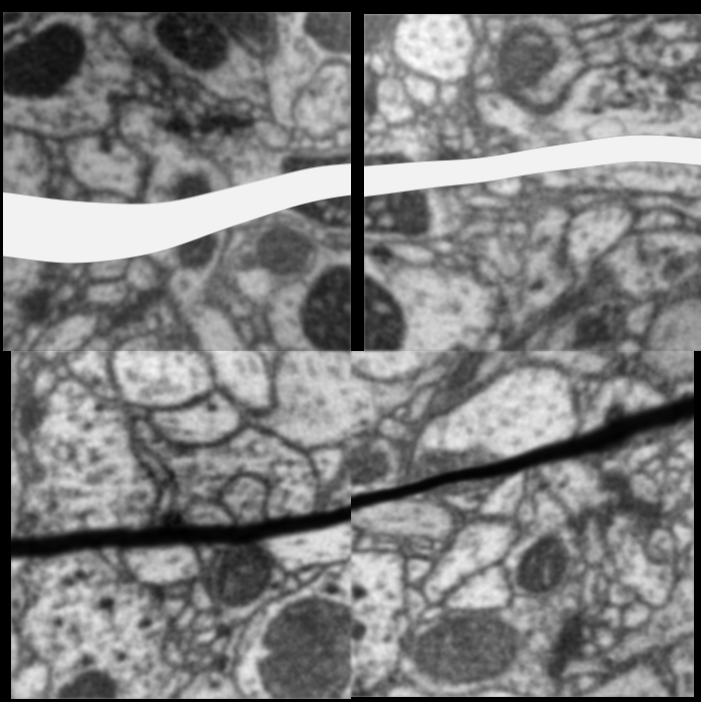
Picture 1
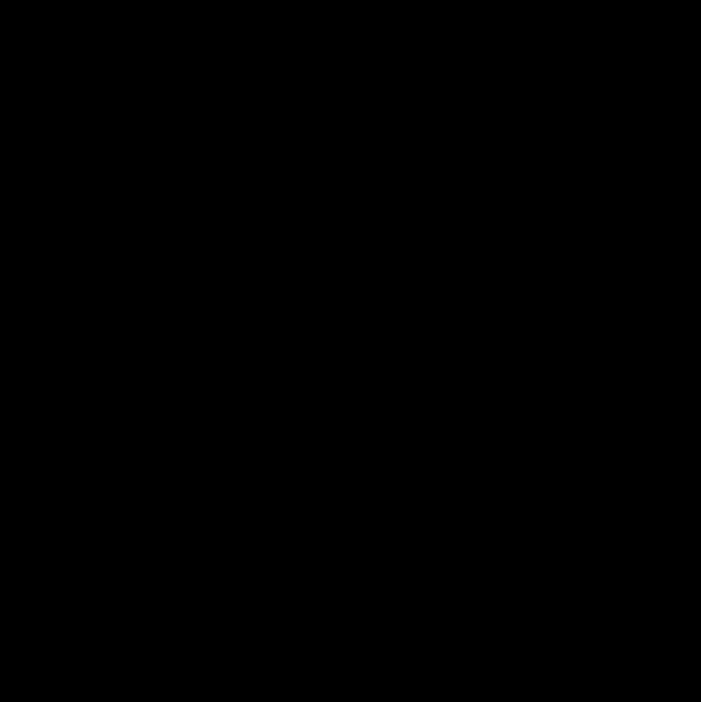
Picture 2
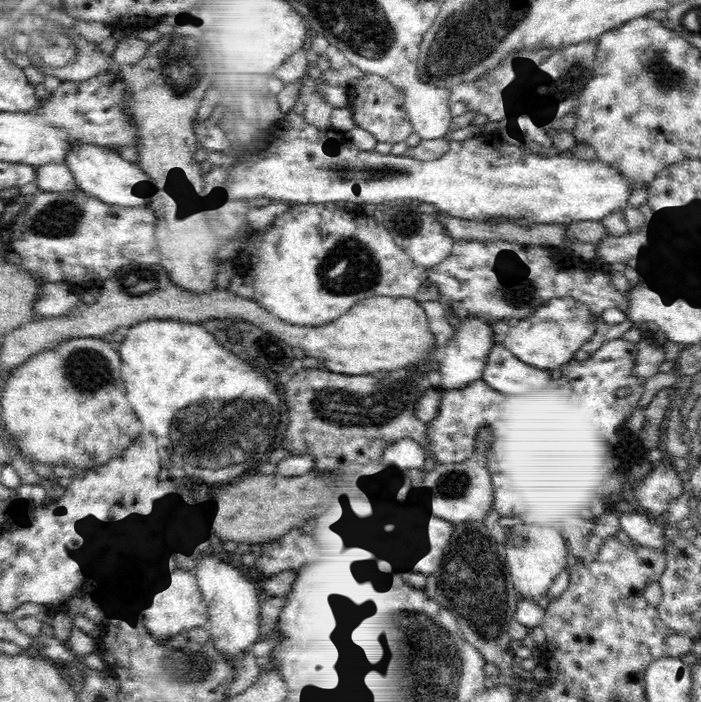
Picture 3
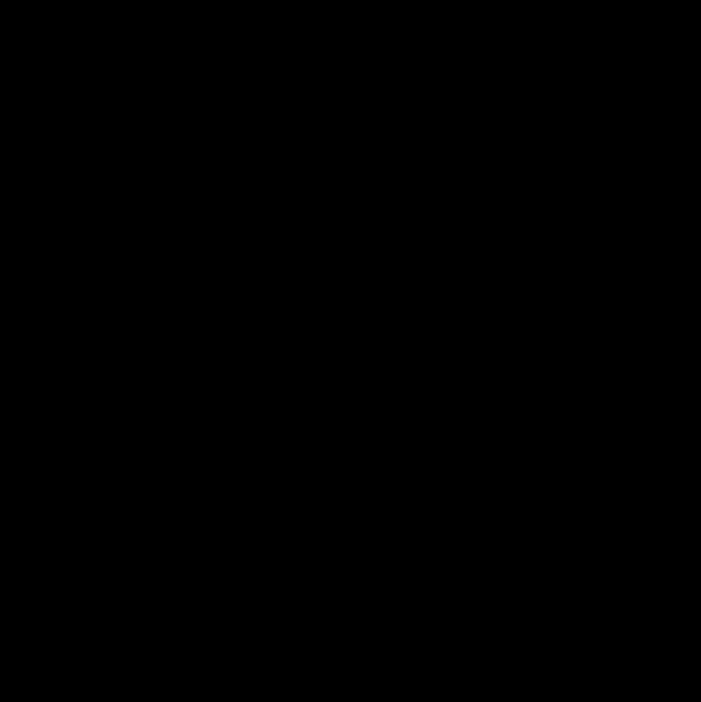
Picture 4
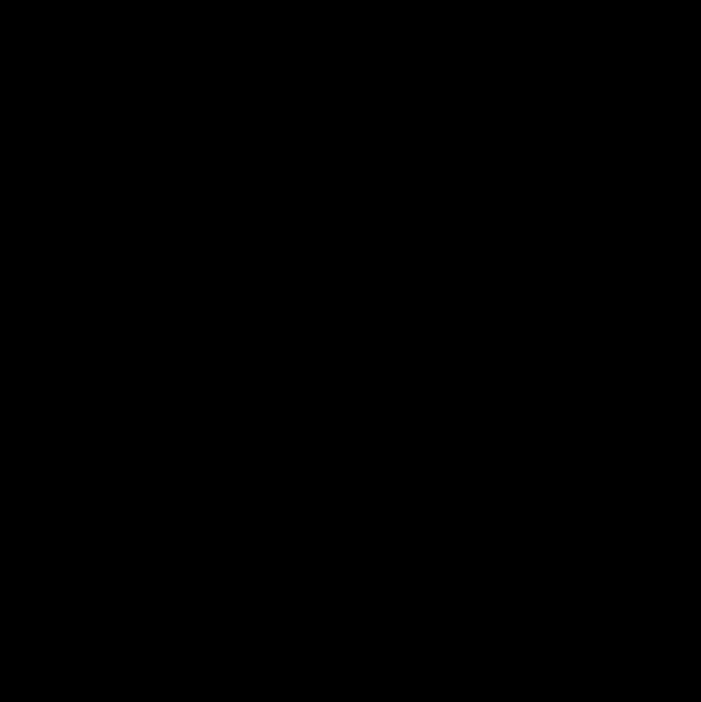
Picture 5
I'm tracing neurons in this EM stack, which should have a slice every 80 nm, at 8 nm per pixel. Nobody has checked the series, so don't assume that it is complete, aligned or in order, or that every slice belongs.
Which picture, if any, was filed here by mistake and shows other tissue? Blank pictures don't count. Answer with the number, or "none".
none

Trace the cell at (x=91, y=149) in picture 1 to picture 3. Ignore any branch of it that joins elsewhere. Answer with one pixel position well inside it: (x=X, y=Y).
(x=296, y=163)

